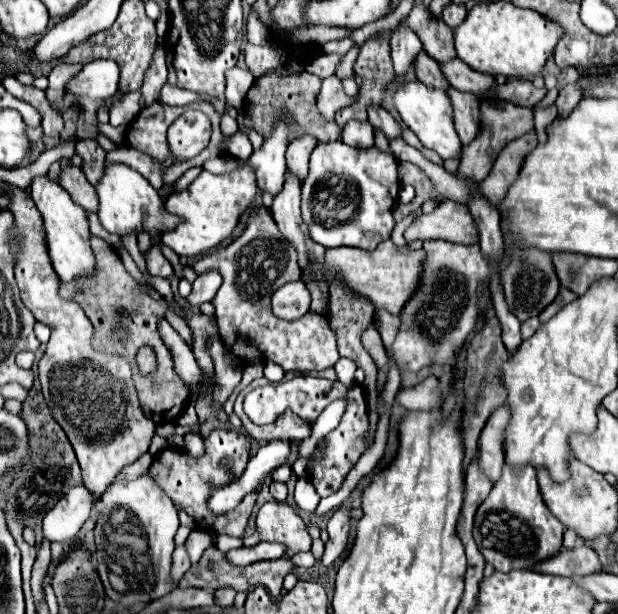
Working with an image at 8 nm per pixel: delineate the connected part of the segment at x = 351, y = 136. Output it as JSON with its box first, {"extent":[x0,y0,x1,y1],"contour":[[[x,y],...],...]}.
{"extent":[341,120,374,147],"contour":[[[350,120],[341,131],[342,141],[352,147],[372,147],[374,128],[368,121]]]}

